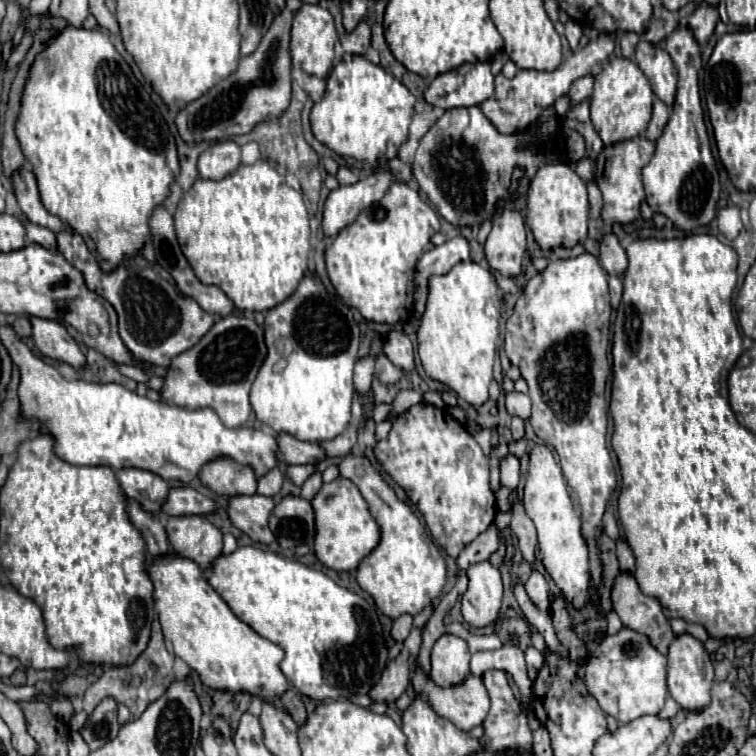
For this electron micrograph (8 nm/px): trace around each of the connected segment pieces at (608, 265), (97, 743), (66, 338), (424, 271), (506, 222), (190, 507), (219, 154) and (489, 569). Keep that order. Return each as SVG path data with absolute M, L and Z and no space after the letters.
M605 232L601 238L601 254L599 260L607 274L617 274L621 276L627 270L627 254L623 246L619 244L617 236L613 232Z
M105 698L91 714L87 724L81 730L81 736L89 744L91 750L101 748L109 740L113 740L119 732L119 722L117 722L117 702L111 698Z
M31 316L29 320L33 326L35 346L39 348L41 354L53 360L63 360L73 368L81 368L85 364L85 356L81 354L77 342L59 322L47 318L35 318L35 316Z
M455 236L455 238L447 240L445 244L435 246L433 250L429 250L421 256L415 272L415 310L413 310L415 318L421 318L421 314L425 310L427 278L433 274L449 272L457 262L463 262L469 256L471 256L469 254L469 240L463 236Z
M505 208L501 216L493 218L493 228L485 242L485 256L493 270L499 270L501 274L507 274L507 276L521 274L523 256L525 256L525 222L523 222L523 216L515 208Z
M187 486L173 488L169 492L167 504L163 506L163 512L167 512L169 516L187 516L187 514L205 516L205 514L213 514L215 510L217 510L217 502L213 498L207 498Z
M223 140L207 148L197 162L201 178L221 180L241 164L241 148L233 140Z
M479 562L469 566L467 576L469 588L461 598L463 618L473 628L485 628L497 620L501 610L501 574L489 562Z

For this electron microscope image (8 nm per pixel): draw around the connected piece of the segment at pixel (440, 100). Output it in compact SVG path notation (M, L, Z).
M467 62L439 74L425 90L425 100L443 110L471 108L493 96L493 74L489 62Z

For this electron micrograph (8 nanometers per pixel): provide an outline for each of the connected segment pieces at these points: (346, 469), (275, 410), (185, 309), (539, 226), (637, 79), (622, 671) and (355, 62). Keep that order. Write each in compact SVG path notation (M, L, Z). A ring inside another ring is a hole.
M345 456L339 462L339 474L357 484L363 498L369 502L371 514L381 526L381 542L357 568L359 586L373 596L375 606L389 618L419 614L425 606L437 602L443 586L447 584L445 558L409 504L397 498L395 490L365 456Z
M305 276L291 298L267 312L265 342L269 354L251 388L255 416L275 434L285 432L297 440L325 442L343 434L351 422L351 404L357 396L353 366L359 326L345 318L321 284Z
M59 232L57 246L65 260L83 272L87 288L103 296L117 310L119 334L137 360L153 362L155 366L169 366L175 356L193 348L215 324L213 314L203 312L195 300L183 296L173 276L165 268L159 268L159 264L149 264L141 256L135 256L133 260L125 260L113 272L105 274L79 234Z
M565 162L539 166L527 192L527 224L533 232L535 242L543 250L551 250L555 246L573 248L575 244L585 240L587 220L589 220L587 188L579 174L573 170L573 166Z
M611 56L609 64L595 76L595 86L589 104L591 120L597 134L601 136L605 146L611 146L615 142L645 134L645 128L651 120L653 90L647 76L643 76L641 68L635 62L623 56Z
M623 628L621 632L607 636L597 646L593 656L581 666L581 676L601 708L619 724L629 724L645 714L659 714L663 708L667 696L665 666L665 656L649 644L647 636Z
M353 56L349 60L341 60L333 66L333 70L327 76L327 90L321 96L317 104L313 104L311 110L311 130L313 136L331 148L335 154L343 156L349 166L363 168L363 170L375 170L383 168L387 160L395 158L399 152L399 146L407 140L407 130L413 118L413 94L389 72L385 72L381 66L369 62L365 56Z

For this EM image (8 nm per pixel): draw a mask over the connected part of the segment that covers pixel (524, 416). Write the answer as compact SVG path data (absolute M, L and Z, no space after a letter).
M519 392L507 394L507 412L511 416L521 418L521 420L529 420L529 416L531 416L531 400L529 400L529 396L519 394Z

